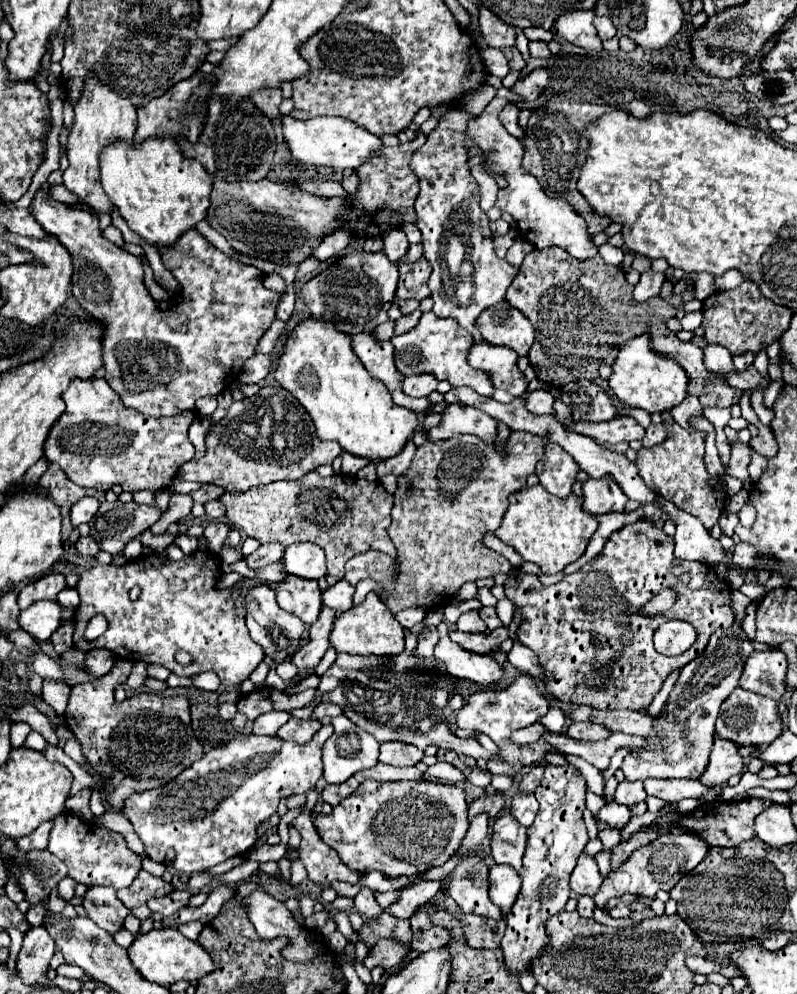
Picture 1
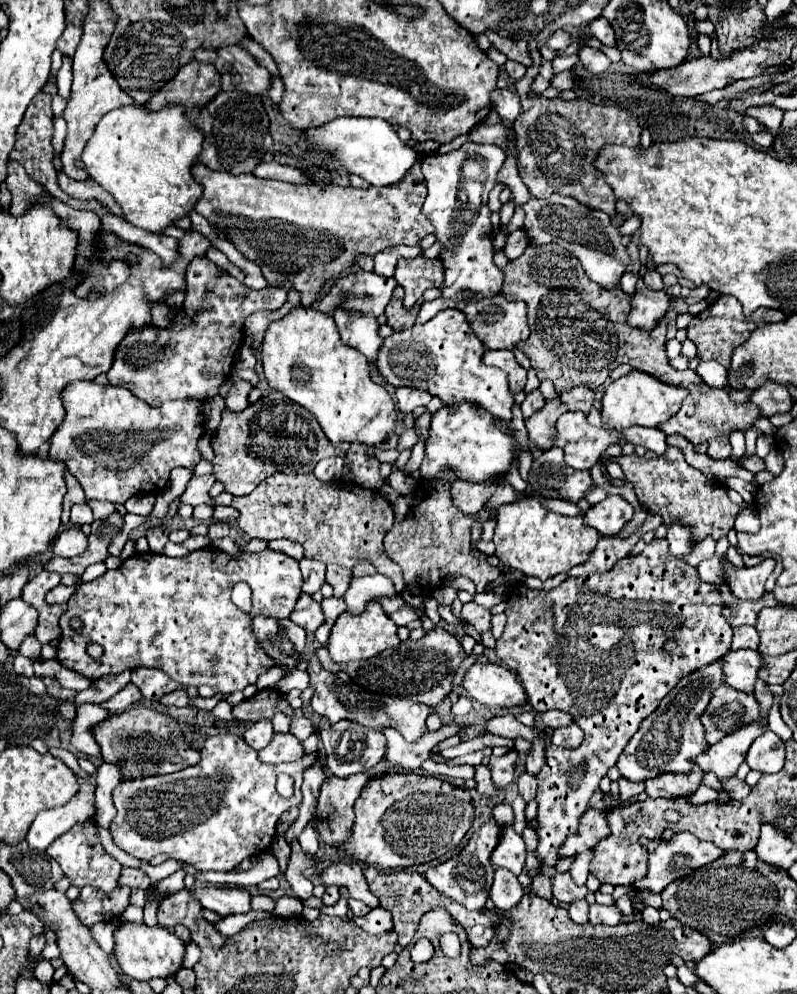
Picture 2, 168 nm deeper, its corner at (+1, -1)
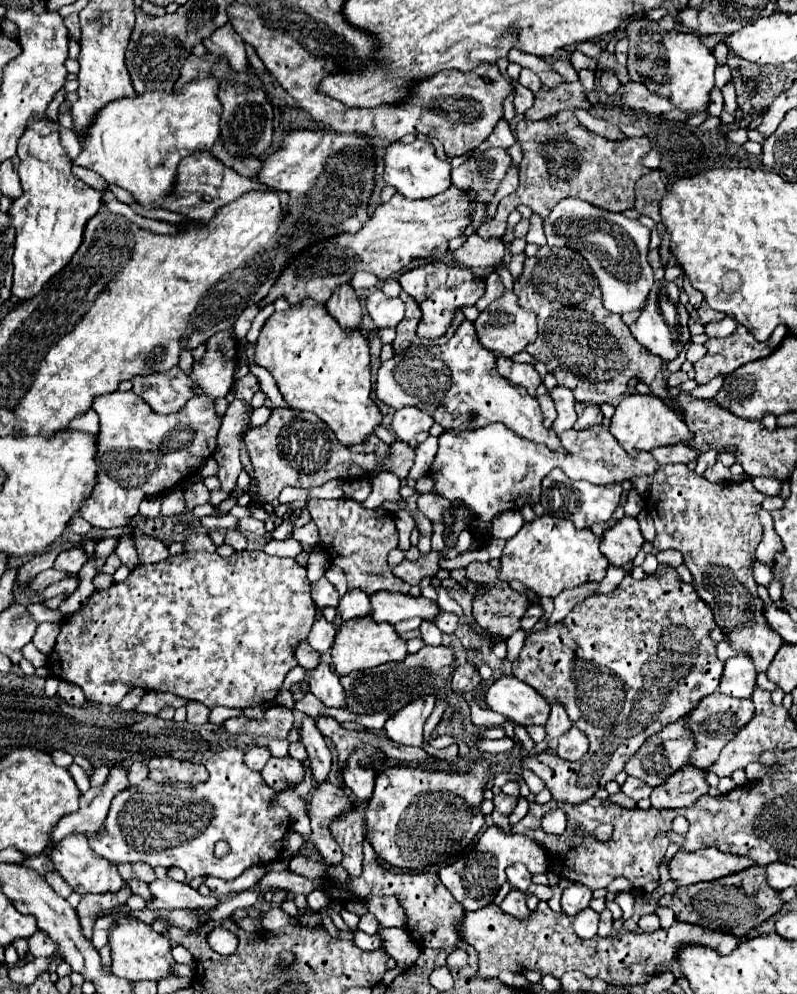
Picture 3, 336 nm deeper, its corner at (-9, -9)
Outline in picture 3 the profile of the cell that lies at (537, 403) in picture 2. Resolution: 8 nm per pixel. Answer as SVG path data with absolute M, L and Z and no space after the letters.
M539 395L537 401L539 401L541 411L543 411L543 425L545 425L545 427L551 427L553 419L555 419L555 405L553 405L553 399L551 399L549 395Z

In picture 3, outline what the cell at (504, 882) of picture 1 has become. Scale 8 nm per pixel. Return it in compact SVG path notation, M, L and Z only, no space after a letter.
M511 889L511 893L509 893L509 895L505 897L505 901L501 903L501 909L503 909L503 913L515 915L515 917L519 917L519 919L527 917L529 907L527 907L527 903L525 903L525 895L523 895L523 891L519 891L519 889Z

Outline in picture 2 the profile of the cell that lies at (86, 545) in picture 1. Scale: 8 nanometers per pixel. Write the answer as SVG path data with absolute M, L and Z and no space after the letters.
M71 527L71 529L63 531L63 533L59 533L57 539L53 541L53 547L51 547L51 551L57 557L77 557L85 549L87 549L87 537L77 527Z

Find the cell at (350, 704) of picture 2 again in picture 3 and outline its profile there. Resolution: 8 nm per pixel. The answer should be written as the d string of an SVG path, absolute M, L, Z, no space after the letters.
M327 663L317 665L309 673L309 687L311 693L325 705L325 707L337 707L345 709L347 695L343 685L339 683L339 677L333 673L333 669Z

